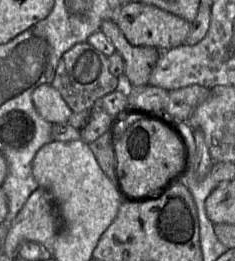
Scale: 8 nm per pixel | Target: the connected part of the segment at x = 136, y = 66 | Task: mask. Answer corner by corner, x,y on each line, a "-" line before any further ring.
114,19
104,20
100,31
111,41
116,52
124,60
125,89
137,89
148,85
150,74
161,56
161,51
154,47
131,45

